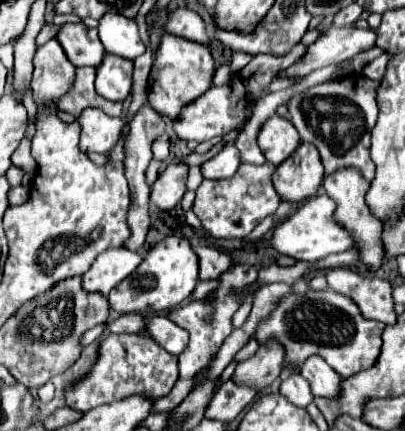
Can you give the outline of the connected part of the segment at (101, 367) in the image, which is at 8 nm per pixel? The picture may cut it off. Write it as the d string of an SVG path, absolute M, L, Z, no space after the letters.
M110 334L98 346L98 360L92 370L64 390L66 406L88 412L96 406L130 396L148 396L150 402L166 396L178 380L178 358L160 348L146 334Z

